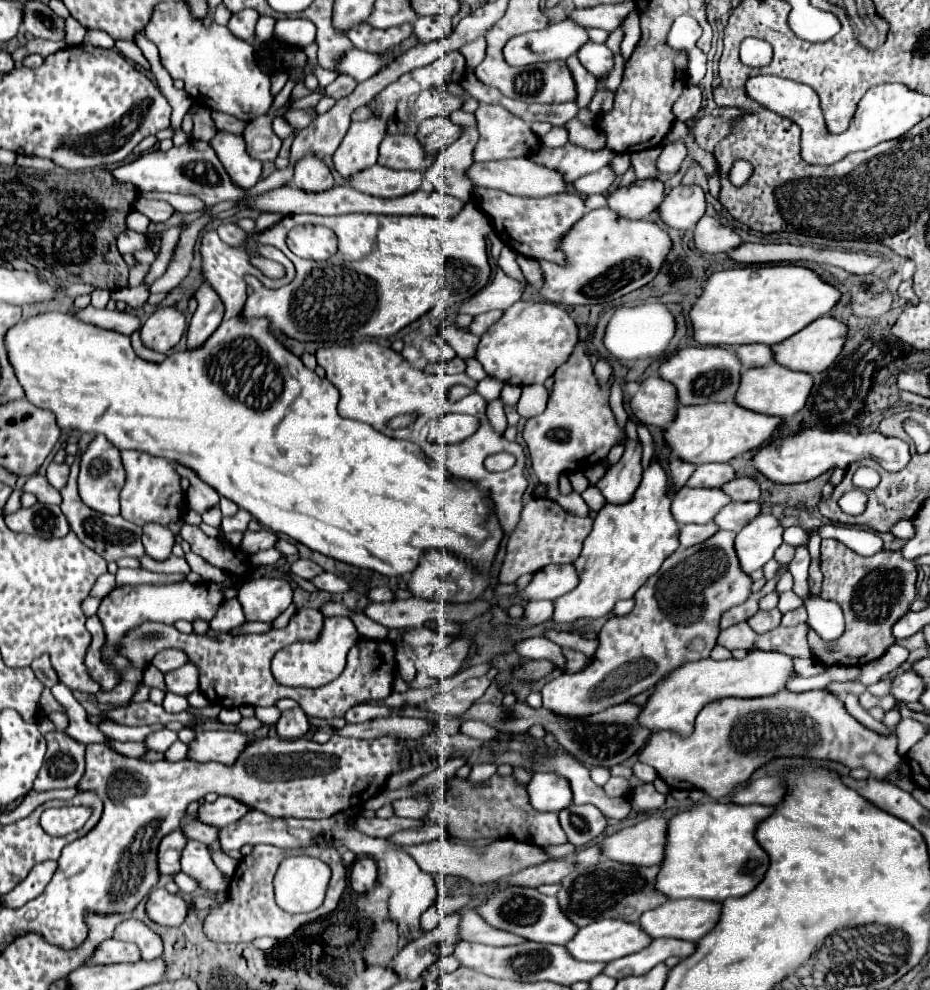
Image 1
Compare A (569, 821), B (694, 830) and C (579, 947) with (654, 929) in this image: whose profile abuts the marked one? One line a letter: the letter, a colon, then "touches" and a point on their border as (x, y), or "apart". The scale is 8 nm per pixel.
A: apart
B: touches (696, 898)
C: touches (643, 930)

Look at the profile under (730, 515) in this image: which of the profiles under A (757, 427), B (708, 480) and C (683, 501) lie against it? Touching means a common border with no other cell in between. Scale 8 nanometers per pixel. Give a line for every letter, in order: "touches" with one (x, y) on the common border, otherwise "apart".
A: apart
B: apart
C: touches (719, 510)

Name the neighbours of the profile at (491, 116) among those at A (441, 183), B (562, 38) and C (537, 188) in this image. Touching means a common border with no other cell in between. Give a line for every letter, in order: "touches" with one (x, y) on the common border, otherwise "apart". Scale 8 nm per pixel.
A: touches (475, 146)
B: apart
C: touches (496, 159)

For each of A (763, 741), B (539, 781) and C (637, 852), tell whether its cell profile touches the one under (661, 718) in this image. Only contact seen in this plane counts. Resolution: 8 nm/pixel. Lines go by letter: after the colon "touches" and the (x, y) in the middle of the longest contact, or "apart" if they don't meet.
A: touches (706, 704)
B: apart
C: apart

